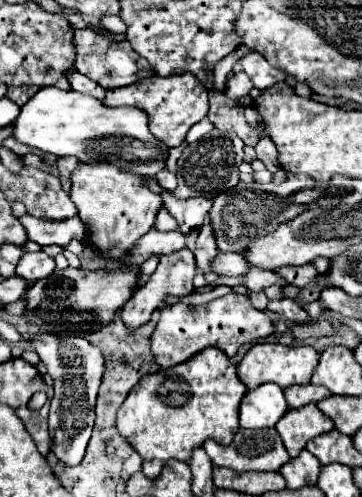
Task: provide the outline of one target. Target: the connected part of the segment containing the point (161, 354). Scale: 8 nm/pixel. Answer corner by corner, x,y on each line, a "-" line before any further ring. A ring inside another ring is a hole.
227,293
225,297
219,297
209,305
201,307
187,307
183,303
177,303
173,307
161,307
159,323
151,335
151,353
159,367
169,369
171,365
189,361
189,357
197,355
201,349
207,347
219,347
223,353
233,357
243,343
269,337
273,331
275,327
267,313
255,309
247,293

